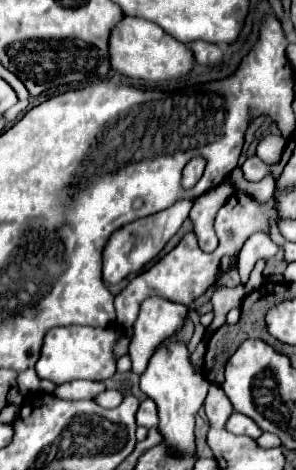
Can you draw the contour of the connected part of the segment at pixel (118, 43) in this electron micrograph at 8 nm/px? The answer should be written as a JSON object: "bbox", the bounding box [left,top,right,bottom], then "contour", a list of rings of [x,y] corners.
{"bbox":[111,18,195,82],"contour":[[[125,18],[117,30],[111,34],[111,62],[113,70],[123,76],[149,80],[149,82],[163,82],[163,80],[177,80],[187,76],[193,70],[195,58],[189,46],[181,46],[175,38],[169,38],[165,30],[153,26],[153,22],[145,22],[143,18]]]}

